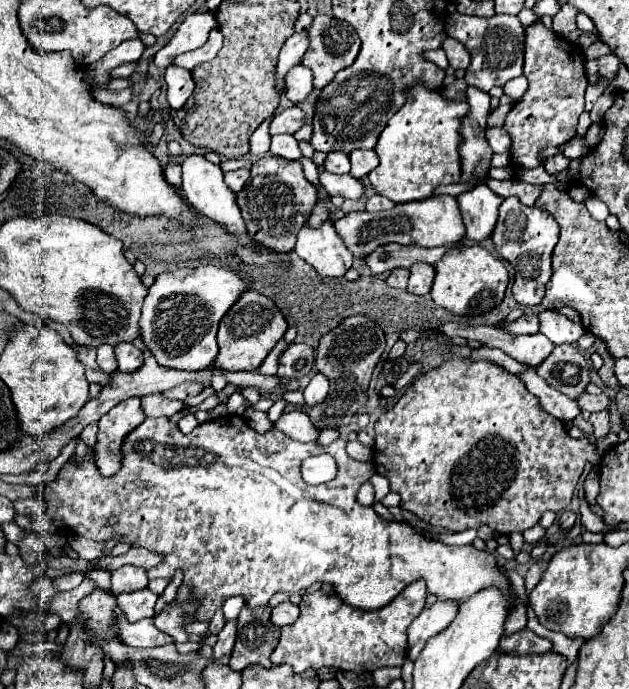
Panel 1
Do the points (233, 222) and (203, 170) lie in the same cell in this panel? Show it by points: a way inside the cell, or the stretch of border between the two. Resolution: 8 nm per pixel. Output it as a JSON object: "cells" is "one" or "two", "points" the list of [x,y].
{"cells":"one","points":[[207,195]]}

